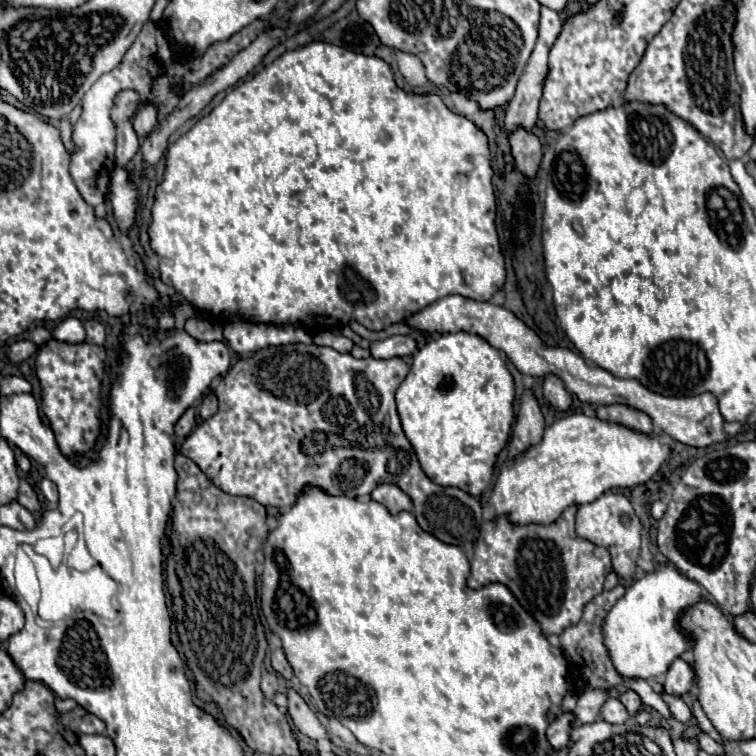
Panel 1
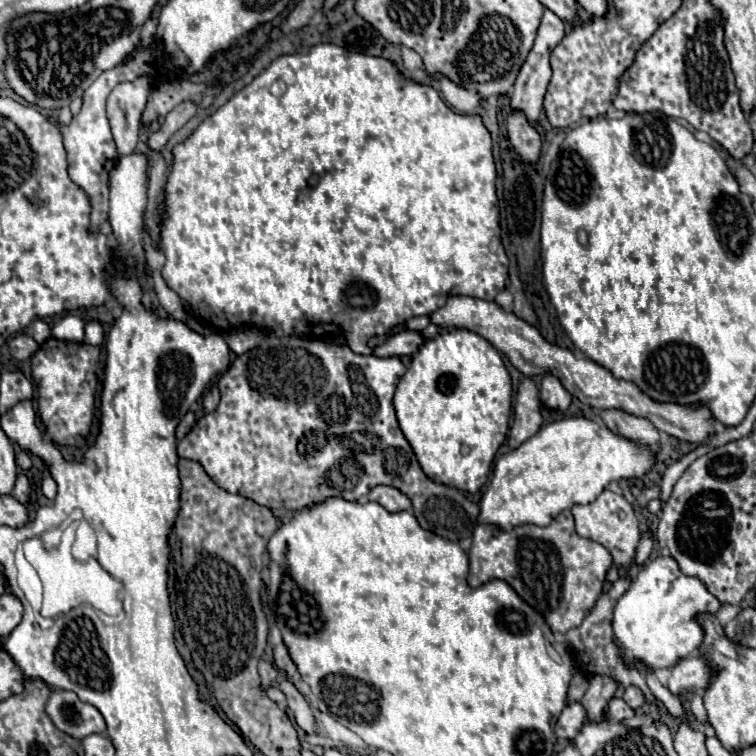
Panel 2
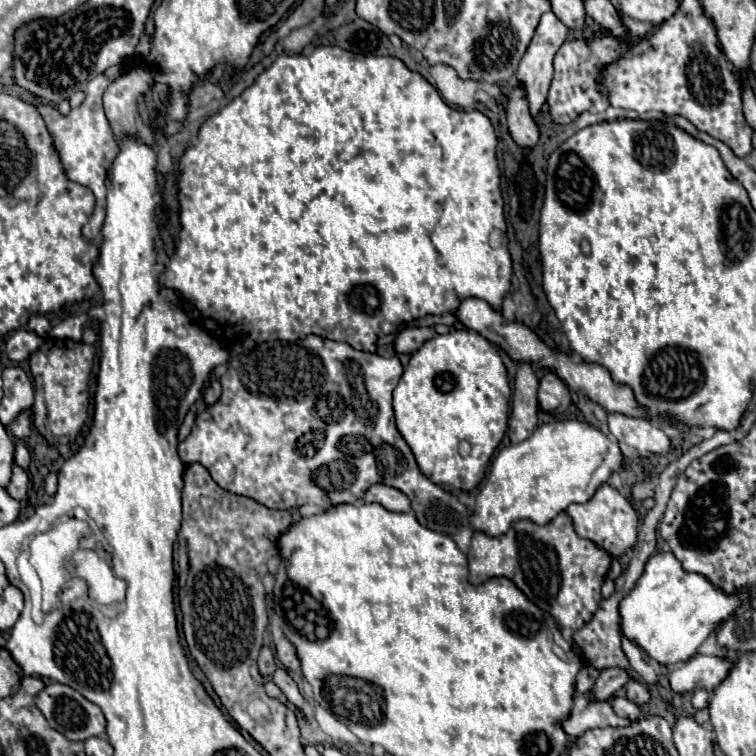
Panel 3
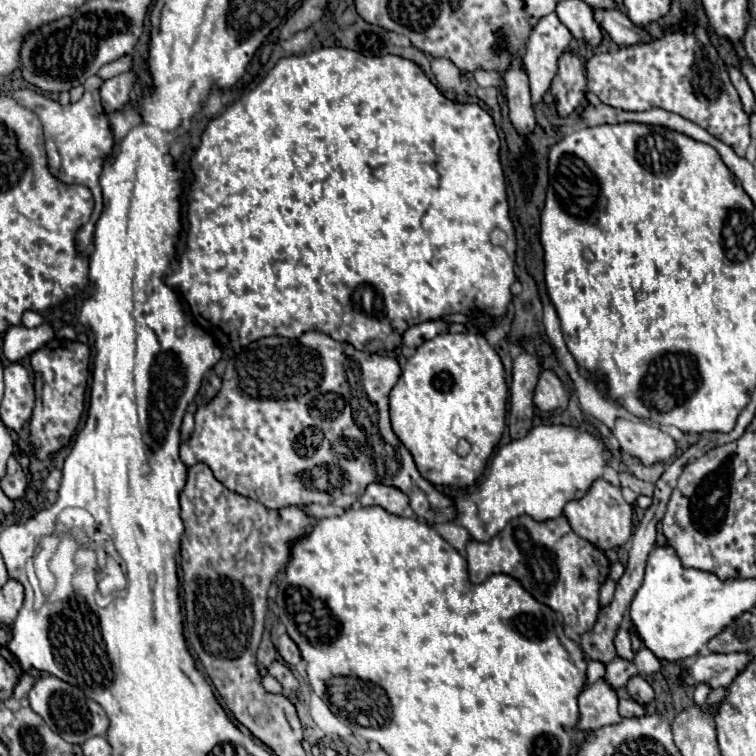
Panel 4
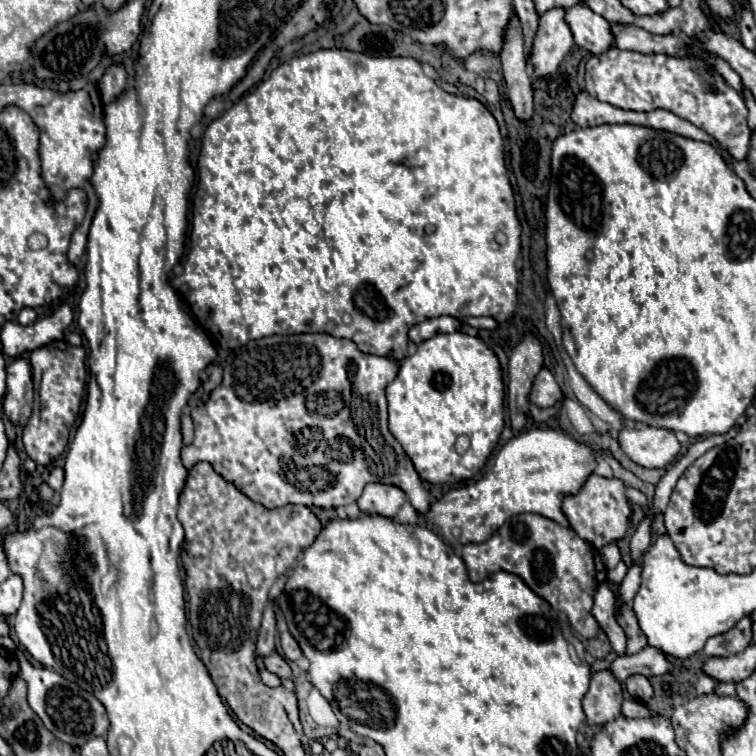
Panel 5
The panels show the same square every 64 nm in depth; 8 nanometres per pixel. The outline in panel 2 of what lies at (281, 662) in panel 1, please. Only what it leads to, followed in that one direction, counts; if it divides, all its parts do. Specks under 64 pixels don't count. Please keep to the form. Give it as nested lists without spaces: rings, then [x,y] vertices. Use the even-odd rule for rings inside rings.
[[[278,644],[276,648],[274,648],[274,664],[288,676],[288,678],[292,678],[298,670],[296,670],[296,664],[292,662],[292,658],[290,658],[290,654],[288,654],[288,648],[286,648],[286,644]]]

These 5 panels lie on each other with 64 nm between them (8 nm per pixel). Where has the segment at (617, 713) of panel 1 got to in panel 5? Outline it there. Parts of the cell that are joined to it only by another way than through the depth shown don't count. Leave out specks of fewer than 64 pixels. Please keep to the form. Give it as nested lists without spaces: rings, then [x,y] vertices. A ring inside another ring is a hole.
[[[624,700],[622,702],[622,714],[626,718],[648,718],[650,716],[648,708],[638,700]]]

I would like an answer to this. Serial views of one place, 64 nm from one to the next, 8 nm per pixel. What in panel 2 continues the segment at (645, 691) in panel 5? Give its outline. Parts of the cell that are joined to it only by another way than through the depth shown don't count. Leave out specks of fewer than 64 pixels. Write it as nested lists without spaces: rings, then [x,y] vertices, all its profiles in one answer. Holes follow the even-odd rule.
[[[626,688],[626,692],[624,692],[624,696],[622,696],[624,700],[626,700],[626,704],[628,706],[632,706],[634,710],[636,708],[640,708],[646,700],[644,700],[644,694],[640,692],[640,688]]]

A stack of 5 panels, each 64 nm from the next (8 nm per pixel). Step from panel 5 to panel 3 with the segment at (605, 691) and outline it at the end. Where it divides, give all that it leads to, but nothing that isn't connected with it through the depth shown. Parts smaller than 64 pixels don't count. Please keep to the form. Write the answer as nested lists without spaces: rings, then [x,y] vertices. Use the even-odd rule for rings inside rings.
[[[592,692],[576,694],[574,696],[574,710],[568,720],[564,720],[564,732],[570,736],[582,736],[586,730],[604,728],[604,726],[622,727],[632,724],[635,720],[620,718],[612,710],[612,702],[608,700],[594,700]]]

